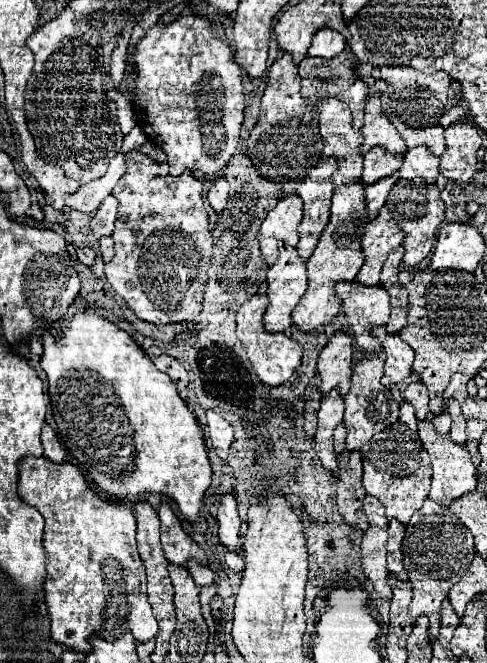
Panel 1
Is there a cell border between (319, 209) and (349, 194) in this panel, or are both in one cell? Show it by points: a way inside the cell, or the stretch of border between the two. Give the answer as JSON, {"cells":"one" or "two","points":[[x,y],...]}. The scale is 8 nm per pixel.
{"cells":"two","points":[[307,260],[312,256],[320,240],[320,235],[330,220],[331,198],[335,188]]}

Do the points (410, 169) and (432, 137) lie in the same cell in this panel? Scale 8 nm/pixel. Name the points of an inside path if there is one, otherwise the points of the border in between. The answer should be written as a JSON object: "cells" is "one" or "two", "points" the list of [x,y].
{"cells":"two","points":[[407,148],[414,148],[420,145],[426,145],[426,147],[429,147],[437,156],[441,156]]}

